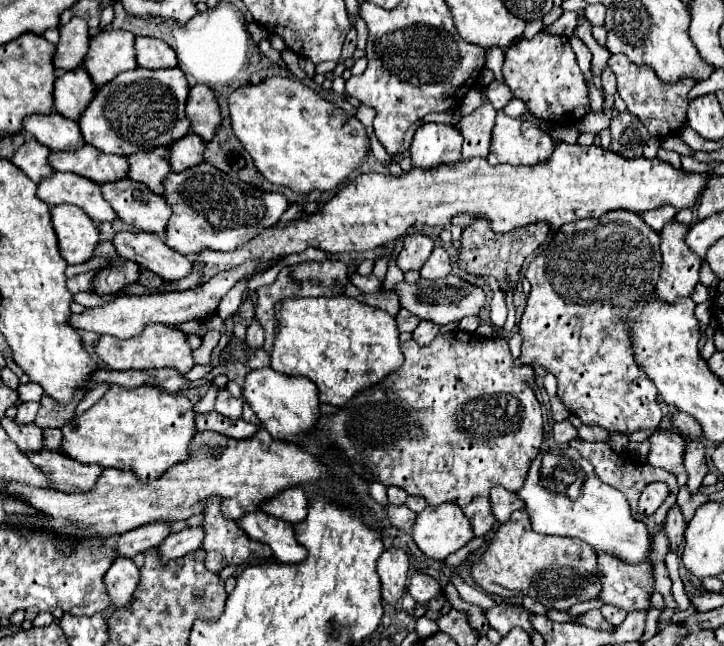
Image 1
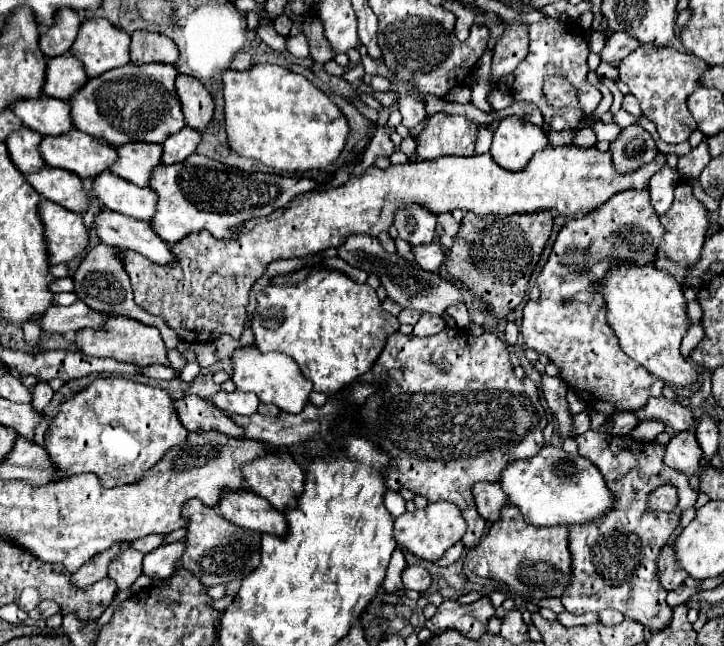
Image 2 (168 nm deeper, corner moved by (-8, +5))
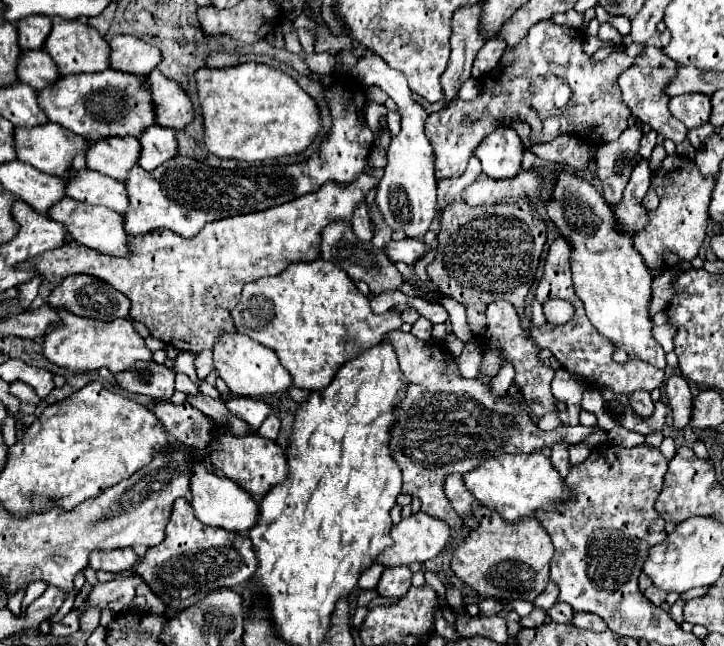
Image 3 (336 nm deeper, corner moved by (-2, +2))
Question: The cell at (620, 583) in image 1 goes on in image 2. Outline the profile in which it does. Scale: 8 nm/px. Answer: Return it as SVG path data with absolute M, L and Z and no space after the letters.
M586 431L576 437L578 451L586 459L592 459L596 467L600 467L600 473L608 479L608 487L616 495L616 507L600 519L600 523L584 523L584 527L570 527L570 551L572 551L572 583L568 591L562 597L562 603L566 611L574 615L582 615L588 611L602 611L602 609L616 609L624 613L630 619L636 619L644 627L650 629L664 629L668 627L672 619L672 609L666 603L668 591L660 583L658 575L658 555L662 545L668 541L668 537L674 533L674 529L680 525L680 518L673 512L648 511L646 509L646 497L652 489L660 485L676 485L678 487L678 506L684 511L693 507L698 499L699 492L694 491L688 485L688 477L684 473L678 473L664 465L664 447L656 443L640 443L632 439L630 435L610 435L602 431Z

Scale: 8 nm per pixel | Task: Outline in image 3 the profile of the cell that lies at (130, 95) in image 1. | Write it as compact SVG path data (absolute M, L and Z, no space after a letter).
M118 70L60 76L54 86L38 92L38 104L50 122L56 122L88 140L128 134L138 136L146 126L156 124L154 106L150 106L150 90L146 90L144 78L118 74Z

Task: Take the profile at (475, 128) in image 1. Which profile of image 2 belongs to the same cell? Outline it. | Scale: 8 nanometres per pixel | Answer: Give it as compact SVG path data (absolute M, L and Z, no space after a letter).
M512 23L504 27L504 35L498 39L492 57L492 85L498 87L504 73L512 73L518 63L528 55L528 27Z

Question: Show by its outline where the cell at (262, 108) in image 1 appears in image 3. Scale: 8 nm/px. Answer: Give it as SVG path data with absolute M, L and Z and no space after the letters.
M246 62L228 68L200 68L194 74L204 118L204 144L218 158L262 162L304 152L320 130L316 102L282 70Z

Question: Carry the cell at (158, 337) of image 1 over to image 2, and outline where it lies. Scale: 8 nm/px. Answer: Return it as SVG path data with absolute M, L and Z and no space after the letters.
M112 317L106 323L106 329L84 329L76 337L76 345L80 351L92 357L112 357L116 361L126 361L126 363L136 363L140 367L148 365L168 365L168 347L164 345L160 331L156 327L144 325L136 319L128 317Z

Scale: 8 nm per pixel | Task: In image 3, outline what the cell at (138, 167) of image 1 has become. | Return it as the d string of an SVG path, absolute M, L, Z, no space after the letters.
M112 136L92 142L86 152L86 166L120 182L126 180L126 174L138 162L138 140L134 136Z

